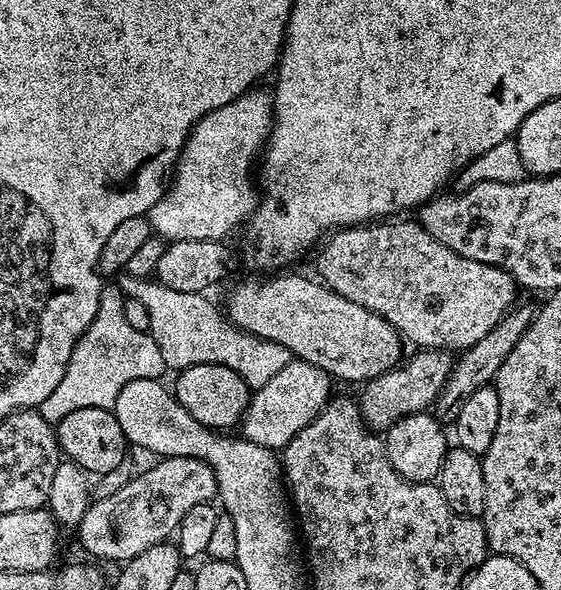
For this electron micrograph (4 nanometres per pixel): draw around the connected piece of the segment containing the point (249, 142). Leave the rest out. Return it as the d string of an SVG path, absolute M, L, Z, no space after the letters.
M259 89L245 91L236 101L228 101L215 111L209 111L190 131L186 144L178 155L172 172L172 185L152 205L148 212L151 232L163 241L204 241L205 239L225 240L234 230L241 228L253 215L260 198L256 183L250 180L250 170L255 170L256 160L261 156L270 128L274 125L274 104L271 96Z

